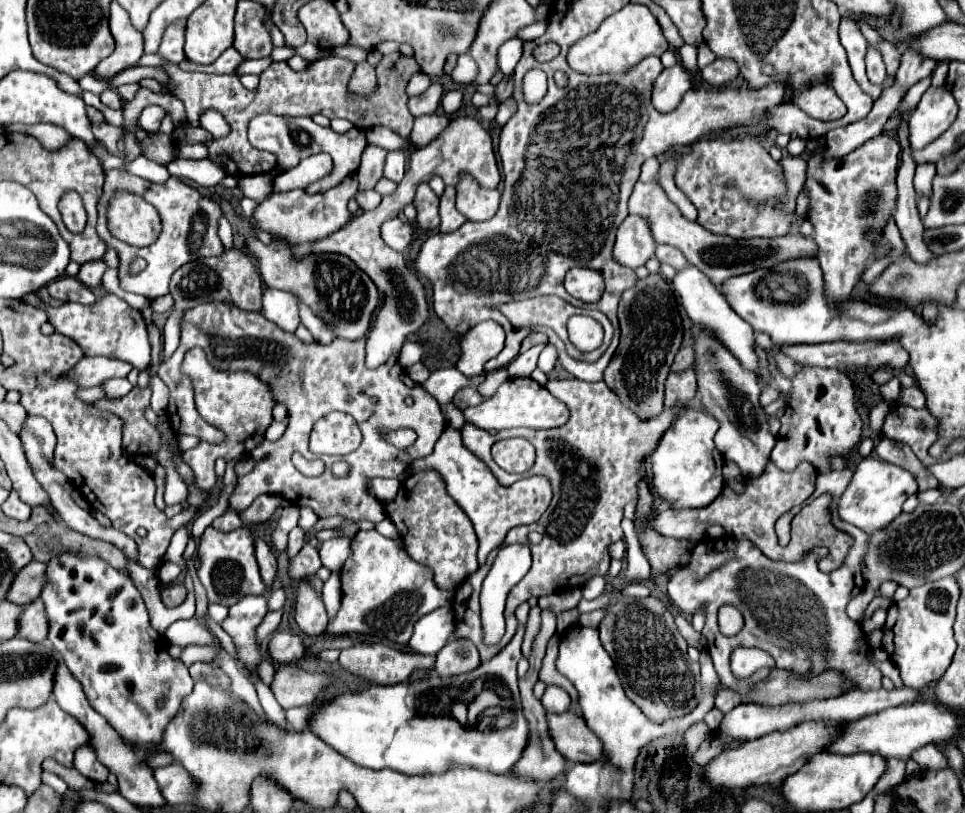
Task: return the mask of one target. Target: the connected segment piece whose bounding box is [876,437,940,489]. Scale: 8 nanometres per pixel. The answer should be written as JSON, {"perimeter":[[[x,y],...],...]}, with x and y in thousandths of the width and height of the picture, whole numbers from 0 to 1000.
{"perimeter":[[[914,538],[912,545],[908,547],[908,557],[910,557],[912,565],[916,565],[916,567],[920,567],[924,572],[933,572],[935,577],[943,579],[949,587],[953,601],[962,601],[962,599],[972,601],[974,599],[974,592],[968,584],[962,582],[962,574],[955,572],[947,562],[947,557],[945,557],[945,552],[941,547],[931,545],[931,542],[924,542],[920,538]]]}

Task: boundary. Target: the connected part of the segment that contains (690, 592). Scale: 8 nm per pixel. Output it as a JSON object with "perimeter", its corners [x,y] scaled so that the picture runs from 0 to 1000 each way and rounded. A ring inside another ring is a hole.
{"perimeter":[[[881,574],[848,584],[844,606],[834,616],[846,614],[852,606],[862,606],[860,630],[862,643],[883,658],[885,670],[877,692],[862,702],[852,705],[848,700],[848,688],[844,680],[833,683],[833,688],[815,692],[796,688],[783,670],[775,663],[732,663],[723,668],[717,678],[715,692],[705,697],[692,717],[694,739],[713,756],[730,752],[732,769],[727,781],[734,786],[734,803],[740,813],[742,828],[748,843],[773,855],[781,838],[796,833],[796,823],[785,823],[775,835],[763,835],[756,823],[756,806],[763,796],[783,796],[802,808],[804,820],[823,823],[827,828],[852,828],[856,823],[868,823],[881,833],[889,847],[902,850],[912,847],[914,828],[897,811],[897,788],[891,769],[877,756],[877,744],[887,727],[887,705],[899,675],[899,658],[889,648],[873,641],[867,630],[867,619],[873,604],[879,599],[885,579]],[[748,744],[761,744],[771,756],[771,774],[765,781],[752,784],[744,774],[744,749]]]}

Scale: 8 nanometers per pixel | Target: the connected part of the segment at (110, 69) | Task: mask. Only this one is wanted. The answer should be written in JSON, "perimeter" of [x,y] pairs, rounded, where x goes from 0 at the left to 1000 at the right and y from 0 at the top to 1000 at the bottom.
{"perimeter":[[[120,1],[114,6],[114,38],[118,43],[120,60],[99,82],[99,92],[106,97],[114,97],[128,85],[139,82],[149,68],[147,41],[135,31],[133,14],[128,14]]]}

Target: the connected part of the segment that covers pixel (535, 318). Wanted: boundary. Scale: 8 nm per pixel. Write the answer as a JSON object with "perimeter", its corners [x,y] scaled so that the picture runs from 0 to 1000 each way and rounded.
{"perimeter":[[[564,363],[564,365],[551,365],[545,370],[531,370],[531,373],[522,373],[518,378],[514,378],[522,390],[528,392],[528,397],[533,402],[553,402],[553,400],[564,400],[570,402],[584,422],[587,422],[587,432],[593,442],[597,444],[616,444],[624,437],[624,432],[630,429],[630,424],[624,424],[622,429],[618,429],[616,434],[601,434],[591,417],[587,415],[587,405],[584,397],[599,385],[605,387],[613,387],[613,383],[609,380],[599,380],[591,373],[587,373],[580,365],[574,363]]]}

